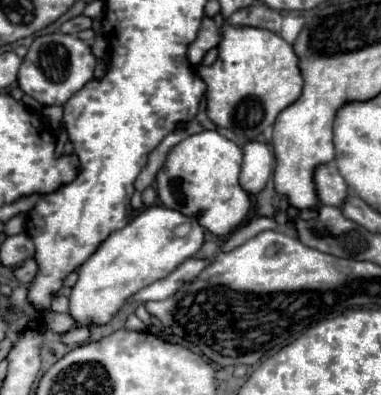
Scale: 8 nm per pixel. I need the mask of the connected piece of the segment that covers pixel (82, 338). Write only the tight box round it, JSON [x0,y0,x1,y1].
[59,327,91,345]

